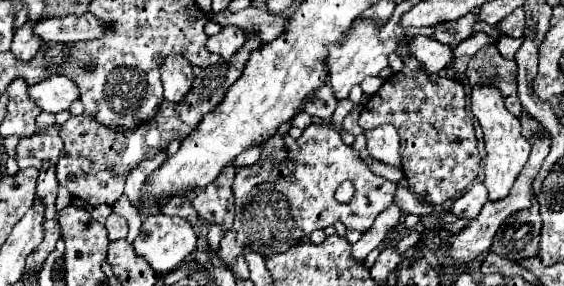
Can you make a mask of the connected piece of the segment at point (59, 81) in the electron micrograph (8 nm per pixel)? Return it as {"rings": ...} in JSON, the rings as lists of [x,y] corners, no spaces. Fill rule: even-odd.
{"rings":[[[51,75],[45,81],[31,85],[29,95],[43,111],[59,113],[69,109],[69,105],[79,99],[79,87],[65,75]]]}

